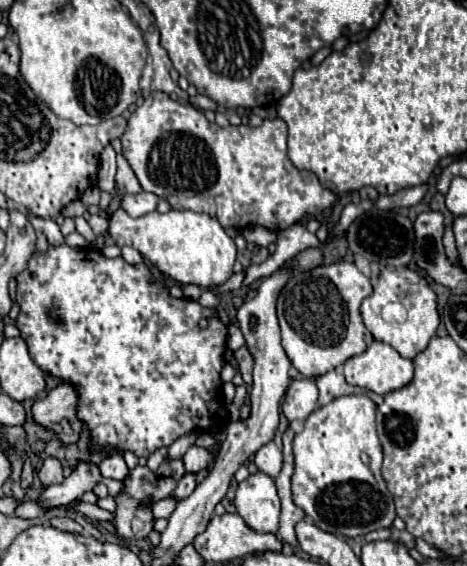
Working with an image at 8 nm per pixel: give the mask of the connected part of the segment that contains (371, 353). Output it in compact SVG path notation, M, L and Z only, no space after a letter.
M374 340L362 354L344 362L344 378L352 386L372 390L380 396L406 386L412 380L412 362L402 358L390 344Z

